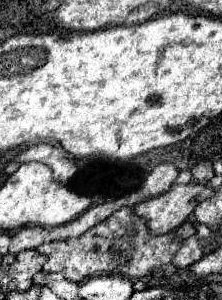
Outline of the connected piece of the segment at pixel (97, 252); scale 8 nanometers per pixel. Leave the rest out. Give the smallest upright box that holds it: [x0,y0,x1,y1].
[38,208,180,282]

